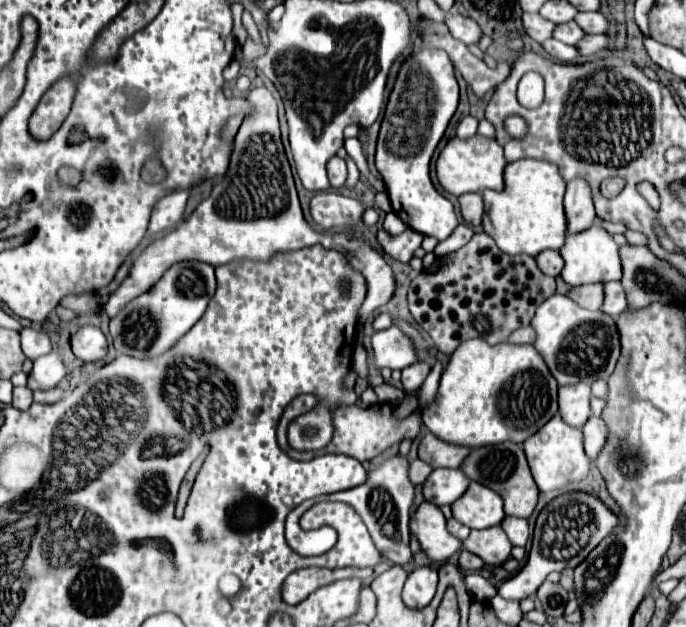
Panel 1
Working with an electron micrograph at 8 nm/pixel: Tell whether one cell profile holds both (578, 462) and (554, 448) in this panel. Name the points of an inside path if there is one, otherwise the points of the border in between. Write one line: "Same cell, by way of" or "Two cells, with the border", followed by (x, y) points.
Same cell, by way of (566, 454)

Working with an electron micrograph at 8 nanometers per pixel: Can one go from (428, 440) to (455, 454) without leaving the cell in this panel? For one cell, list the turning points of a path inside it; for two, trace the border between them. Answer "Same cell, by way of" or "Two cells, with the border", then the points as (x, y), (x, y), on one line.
Same cell, by way of (442, 447)

